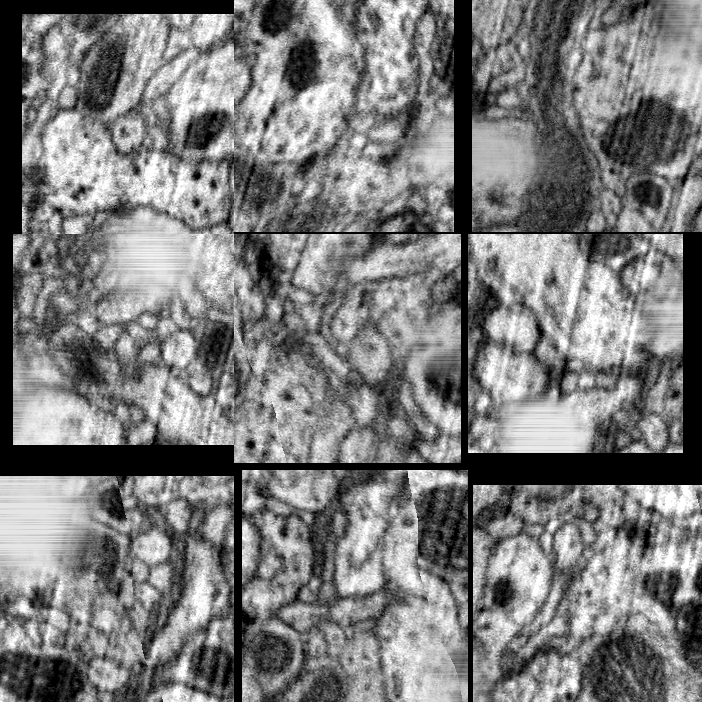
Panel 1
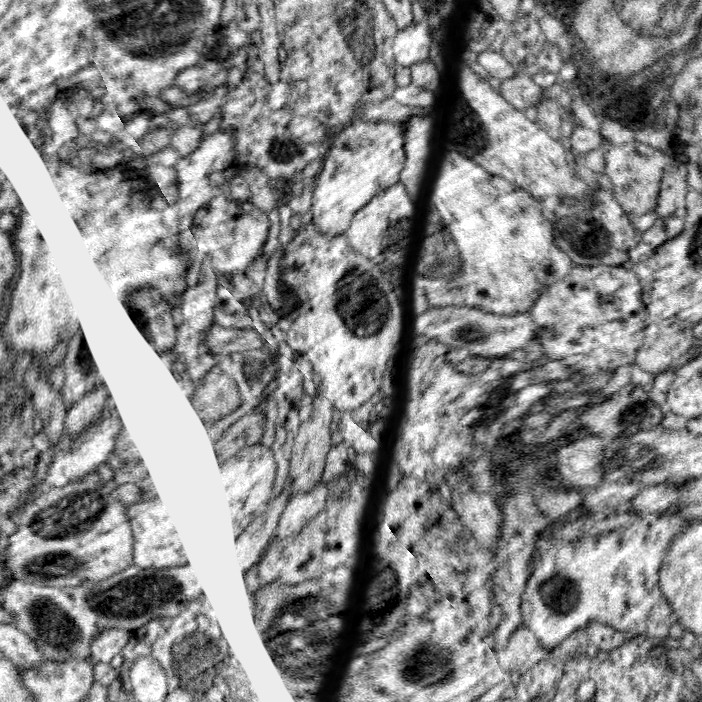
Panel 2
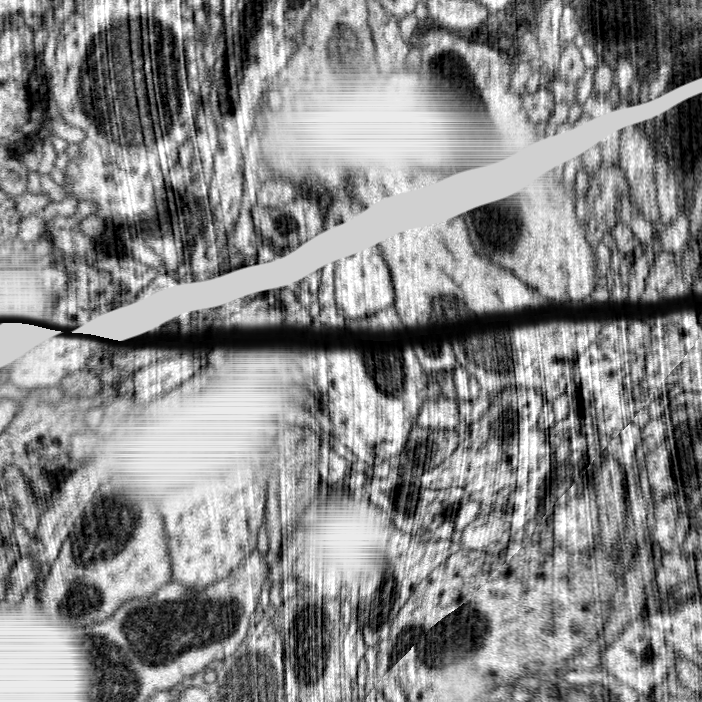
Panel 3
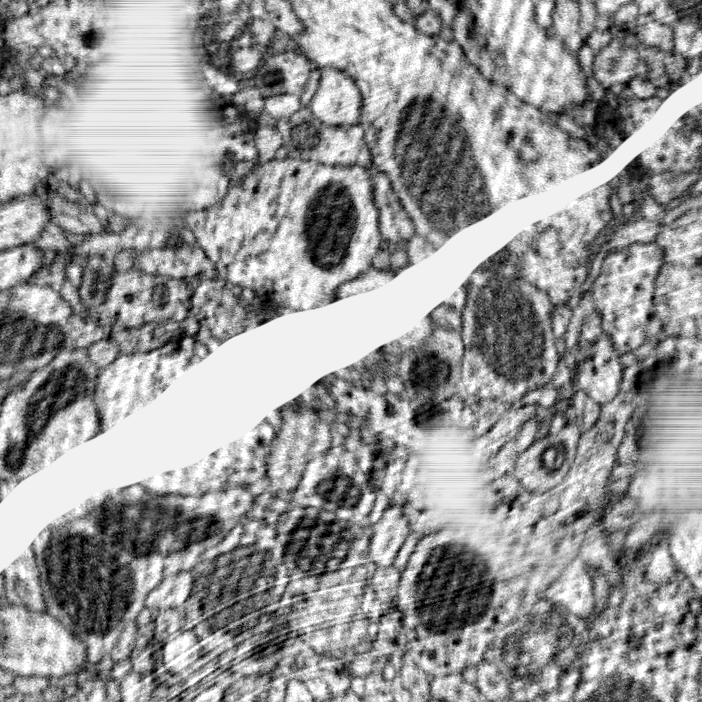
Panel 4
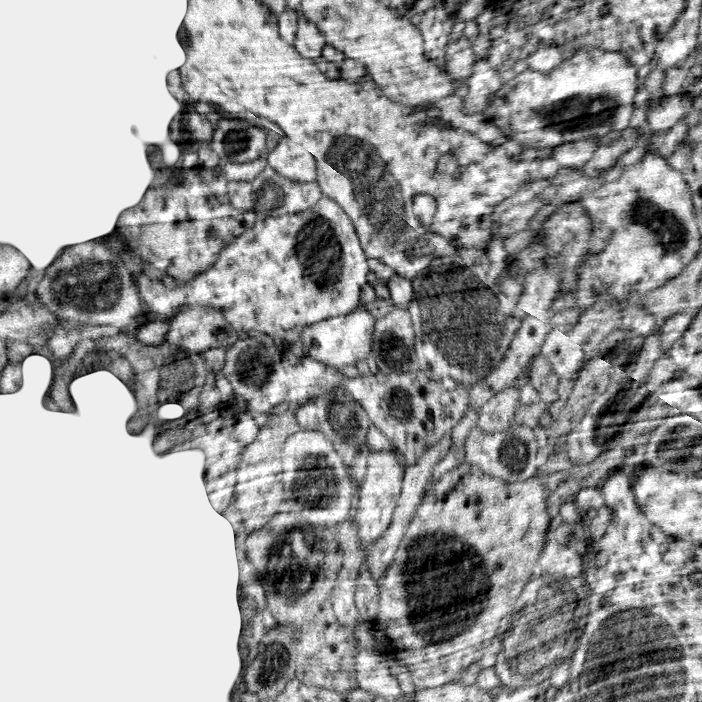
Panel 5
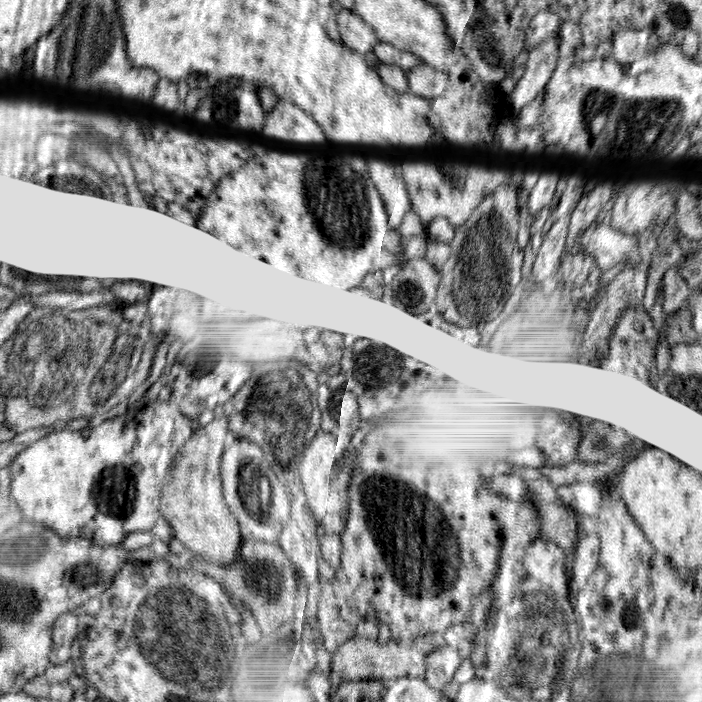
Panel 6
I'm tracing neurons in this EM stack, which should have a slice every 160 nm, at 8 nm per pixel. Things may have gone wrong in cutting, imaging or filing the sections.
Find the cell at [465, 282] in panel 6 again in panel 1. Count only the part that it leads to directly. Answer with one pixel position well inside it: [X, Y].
[304, 243]

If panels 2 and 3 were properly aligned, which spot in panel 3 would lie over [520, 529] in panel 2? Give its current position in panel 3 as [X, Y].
[622, 582]

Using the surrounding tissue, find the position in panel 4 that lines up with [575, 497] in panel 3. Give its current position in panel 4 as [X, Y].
[558, 451]

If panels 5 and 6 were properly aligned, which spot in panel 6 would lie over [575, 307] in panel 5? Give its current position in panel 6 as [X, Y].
[586, 269]

